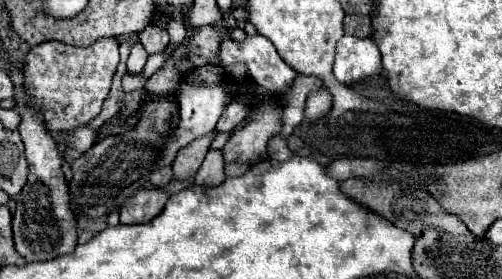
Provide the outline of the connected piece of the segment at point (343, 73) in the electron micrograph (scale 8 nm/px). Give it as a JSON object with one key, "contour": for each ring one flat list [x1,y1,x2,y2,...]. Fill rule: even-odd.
{"contour":[[342,36,336,44,334,74,342,84,354,84,362,78,382,72,380,52,370,38]]}

